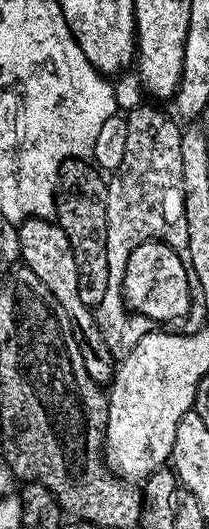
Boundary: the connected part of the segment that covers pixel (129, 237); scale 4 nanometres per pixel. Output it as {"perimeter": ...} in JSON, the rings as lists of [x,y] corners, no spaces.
{"perimeter":[[[157,105],[138,106],[126,116],[128,126],[127,146],[124,150],[123,161],[113,169],[106,189],[105,208],[105,245],[107,247],[108,290],[103,295],[103,301],[93,309],[94,320],[109,353],[116,362],[121,362],[130,354],[137,342],[150,332],[155,331],[156,324],[151,318],[133,312],[126,306],[122,293],[123,280],[128,258],[134,250],[143,243],[158,240],[170,246],[182,262],[190,263],[188,254],[188,224],[184,218],[184,172],[183,172],[183,129],[164,112],[158,110]]]}

